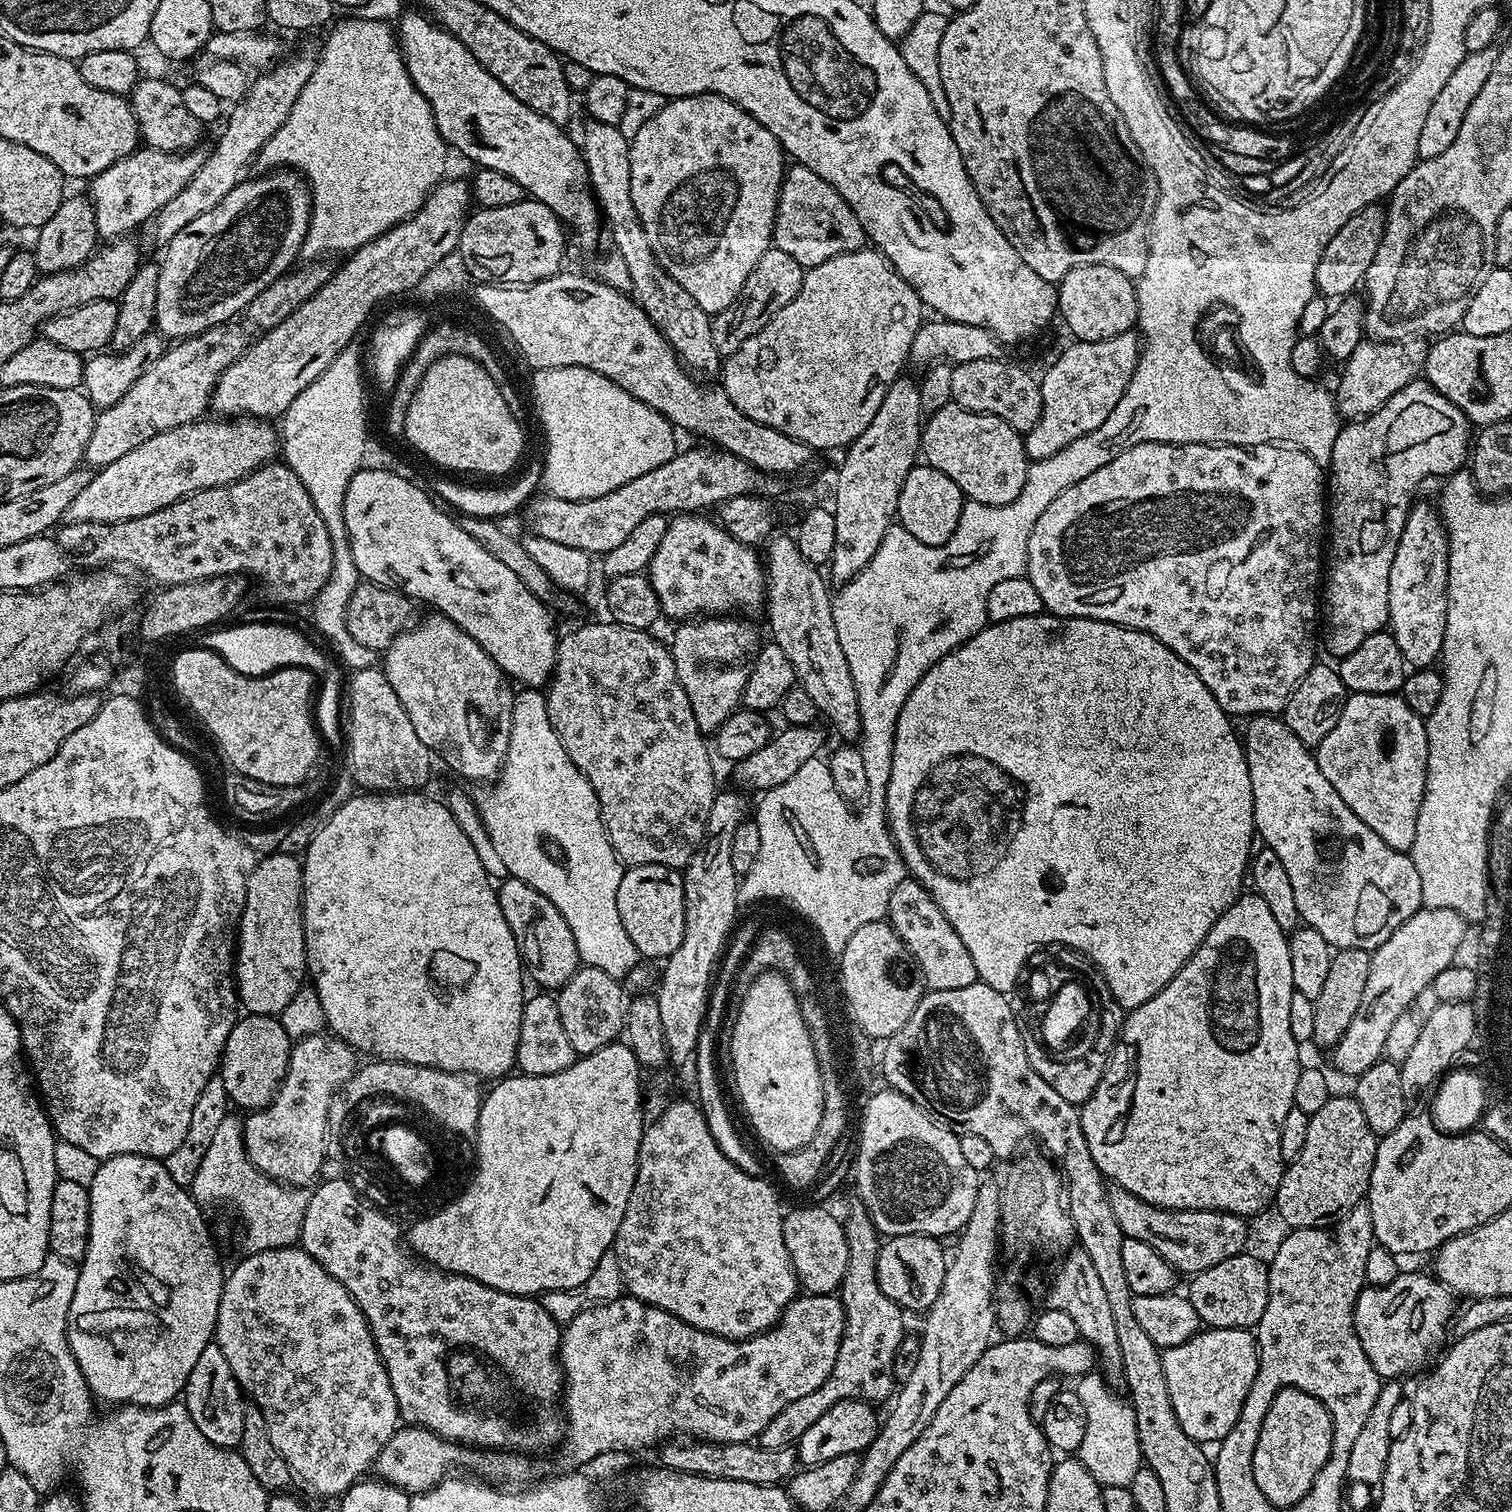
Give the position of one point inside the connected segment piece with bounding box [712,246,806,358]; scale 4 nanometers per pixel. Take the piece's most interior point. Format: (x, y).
(775, 282)

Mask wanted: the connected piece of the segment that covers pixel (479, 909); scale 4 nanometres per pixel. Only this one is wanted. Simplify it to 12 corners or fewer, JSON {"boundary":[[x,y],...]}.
{"boundary":[[443,799],[302,853],[306,972],[357,1053],[495,1082],[526,969]]}

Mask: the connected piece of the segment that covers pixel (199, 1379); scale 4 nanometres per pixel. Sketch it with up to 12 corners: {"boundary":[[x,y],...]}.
{"boundary":[[213,1342],[182,1402],[214,1446],[239,1449],[246,1397]]}

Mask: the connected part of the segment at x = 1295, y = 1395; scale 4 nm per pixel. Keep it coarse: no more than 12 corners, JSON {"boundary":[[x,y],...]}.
{"boundary":[[1301,1388],[1275,1395],[1254,1480],[1277,1510],[1332,1452],[1329,1412]]}

